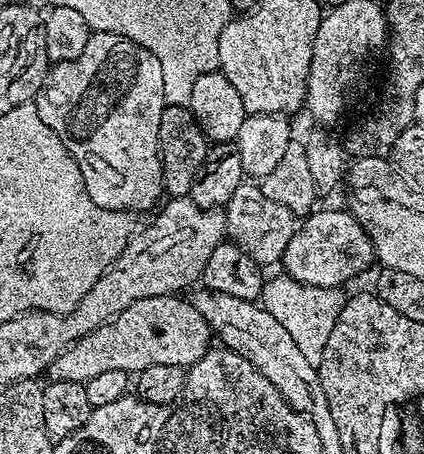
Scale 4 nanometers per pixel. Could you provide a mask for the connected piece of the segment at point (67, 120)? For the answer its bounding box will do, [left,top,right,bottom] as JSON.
[35,32,166,214]

